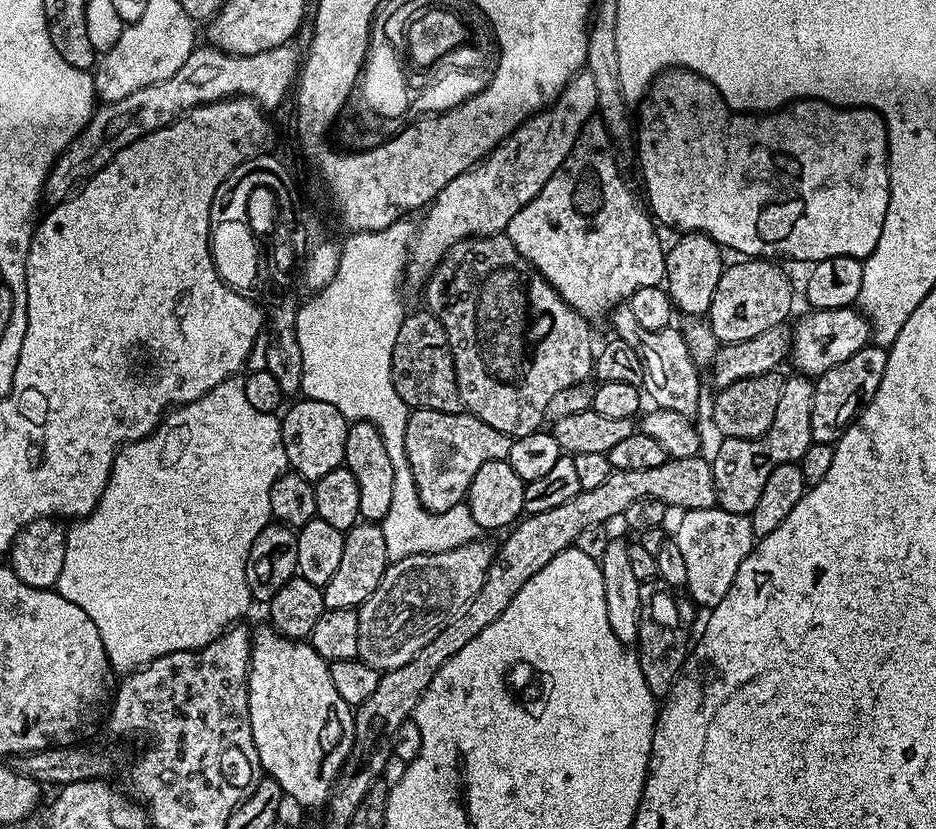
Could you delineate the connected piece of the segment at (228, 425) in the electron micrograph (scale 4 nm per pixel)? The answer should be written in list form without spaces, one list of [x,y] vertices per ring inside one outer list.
[[[236,378],[220,383],[202,398],[173,407],[160,421],[160,427],[155,432],[135,440],[133,444],[125,444],[116,453],[108,485],[98,506],[90,515],[77,519],[73,528],[67,529],[66,558],[62,561],[62,574],[58,574],[55,591],[60,592],[66,602],[74,602],[74,606],[82,606],[82,610],[86,610],[94,626],[98,626],[102,646],[106,646],[108,663],[117,673],[134,672],[171,652],[185,652],[206,646],[218,639],[226,628],[233,627],[239,621],[236,620],[239,616],[246,615],[248,607],[253,607],[250,586],[246,586],[246,558],[250,554],[250,546],[254,546],[254,540],[248,540],[248,536],[258,538],[265,524],[271,523],[270,490],[274,482],[287,471],[289,463],[282,442],[281,419],[275,413],[254,409],[247,401],[242,385]]]

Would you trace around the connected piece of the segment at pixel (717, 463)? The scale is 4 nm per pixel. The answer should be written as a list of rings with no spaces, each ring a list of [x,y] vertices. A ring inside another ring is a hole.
[[[798,374],[793,377],[787,377],[784,381],[774,422],[766,434],[756,439],[723,437],[719,441],[710,463],[714,474],[717,505],[720,508],[729,510],[730,513],[751,515],[771,471],[778,465],[797,463],[813,444],[810,415],[815,383],[809,377]]]

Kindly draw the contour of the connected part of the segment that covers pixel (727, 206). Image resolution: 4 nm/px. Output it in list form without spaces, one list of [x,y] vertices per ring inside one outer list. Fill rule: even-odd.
[[[669,68],[667,72],[661,72],[652,81],[652,87],[648,89],[648,94],[639,105],[638,111],[640,111],[640,120],[638,116],[638,123],[634,128],[634,141],[636,140],[636,148],[640,151],[640,172],[644,175],[645,193],[643,192],[643,195],[646,197],[646,204],[650,209],[651,215],[661,225],[664,223],[669,224],[672,228],[680,228],[679,231],[681,233],[701,232],[711,238],[715,244],[719,244],[721,249],[729,250],[728,248],[733,248],[734,251],[741,252],[739,255],[744,258],[772,258],[784,255],[789,256],[792,260],[808,260],[807,262],[825,260],[826,258],[834,258],[835,256],[858,256],[866,258],[880,245],[882,222],[886,222],[886,210],[890,202],[890,186],[888,185],[888,127],[884,125],[884,119],[880,116],[879,112],[873,112],[871,108],[838,108],[834,104],[825,104],[823,100],[797,100],[796,103],[789,104],[781,108],[778,112],[770,112],[767,114],[733,112],[722,98],[719,90],[714,87],[711,80],[702,78],[697,72],[687,72],[685,68]]]

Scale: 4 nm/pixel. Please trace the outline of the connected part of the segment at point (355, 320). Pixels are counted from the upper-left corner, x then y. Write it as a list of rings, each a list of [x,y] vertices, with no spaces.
[[[401,218],[380,230],[345,235],[345,240],[340,244],[340,261],[334,278],[326,287],[312,294],[304,305],[296,308],[298,346],[302,346],[303,395],[318,402],[330,402],[330,406],[339,410],[349,422],[370,422],[382,434],[382,442],[386,442],[386,454],[390,454],[390,463],[394,465],[394,499],[390,502],[390,510],[382,521],[389,561],[399,560],[401,556],[412,556],[418,550],[443,549],[446,544],[444,520],[452,520],[450,538],[476,538],[482,532],[474,522],[467,503],[455,504],[452,514],[444,512],[444,518],[436,518],[436,512],[424,508],[414,486],[410,462],[406,458],[406,426],[410,409],[402,402],[398,390],[394,390],[392,351],[406,315],[406,307],[404,308],[403,302],[400,301],[400,279],[405,279],[412,237],[416,235],[417,225],[411,224],[410,221],[411,219]]]

